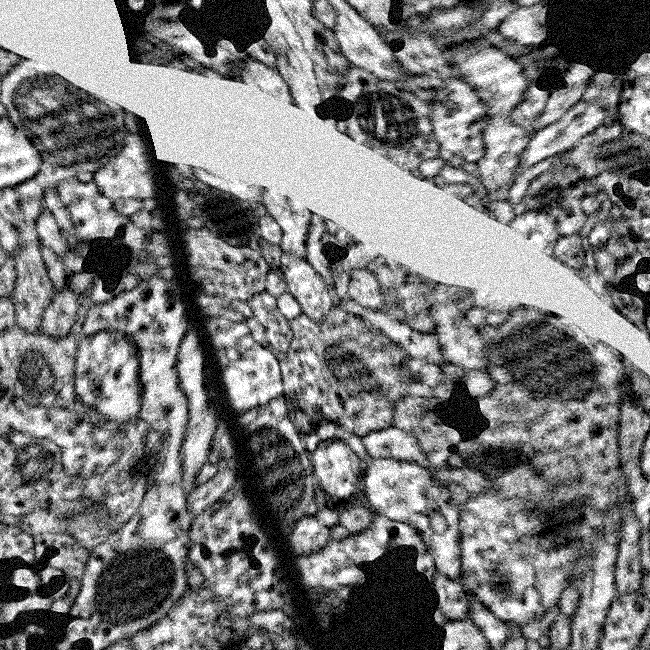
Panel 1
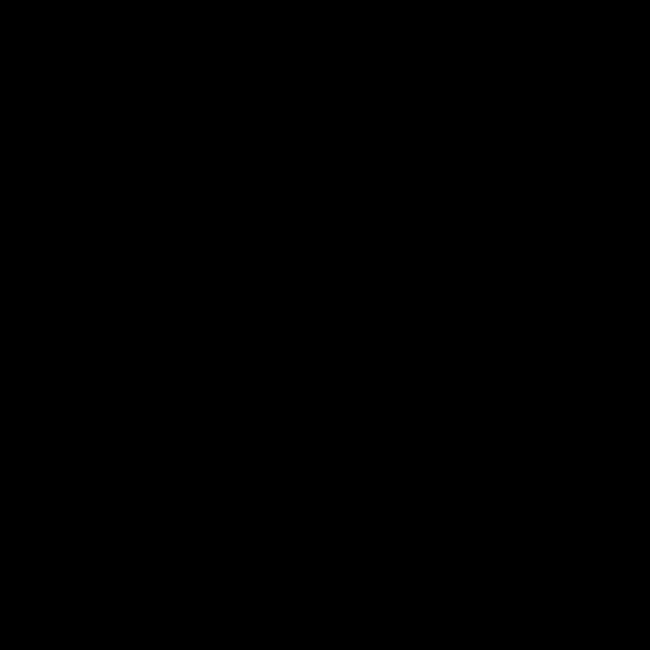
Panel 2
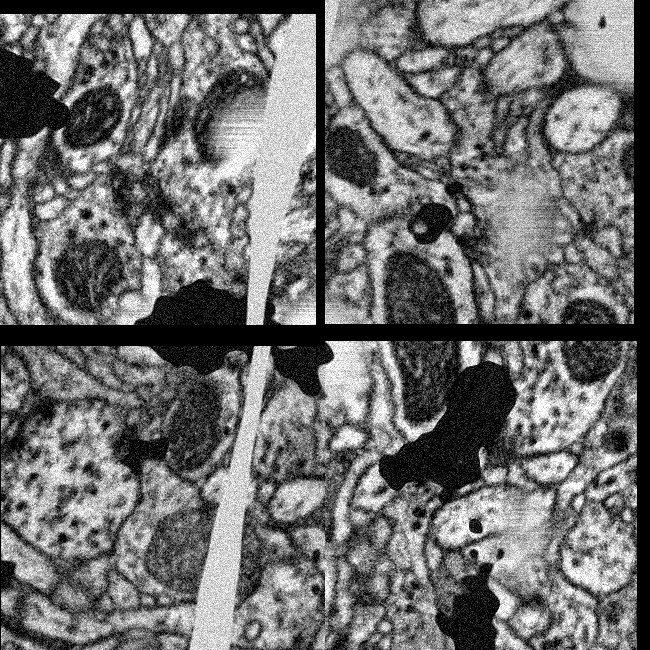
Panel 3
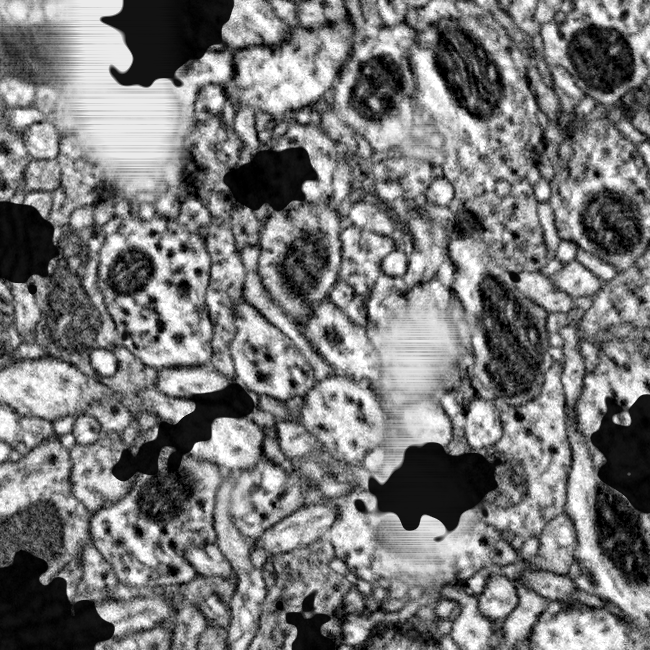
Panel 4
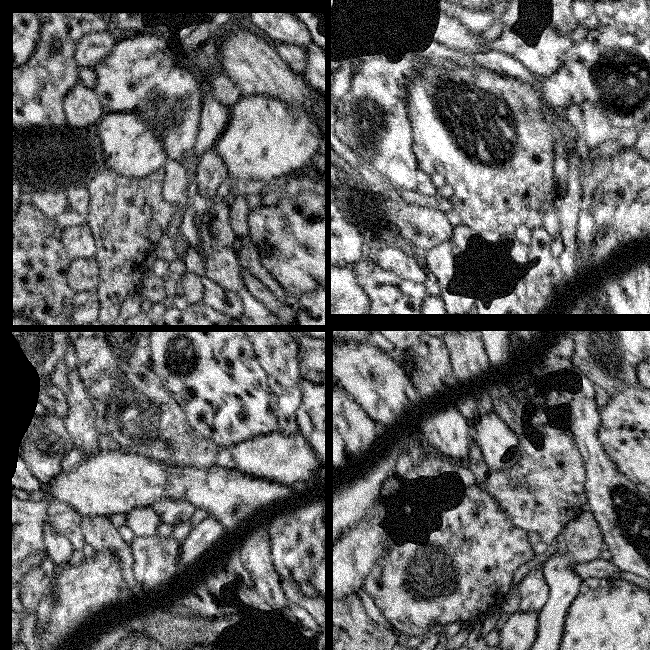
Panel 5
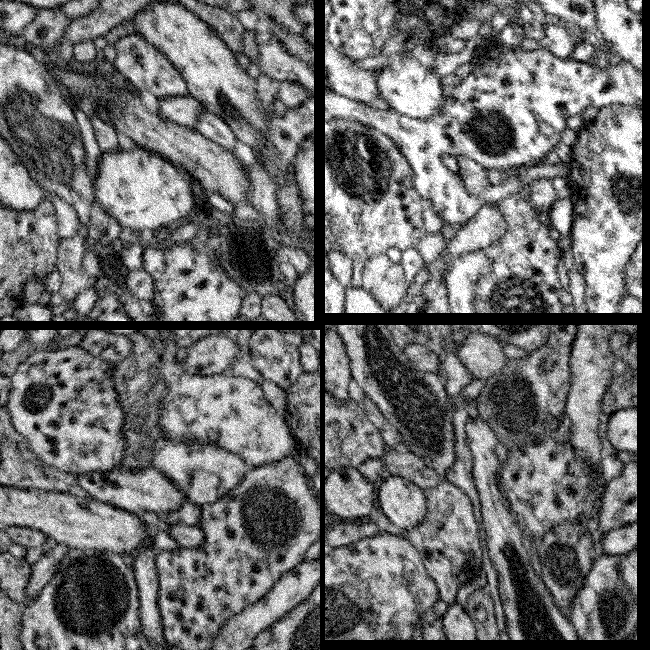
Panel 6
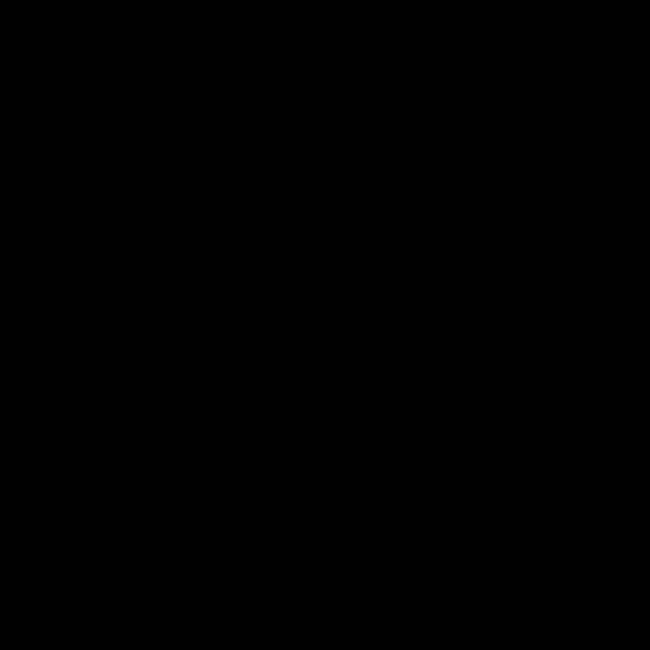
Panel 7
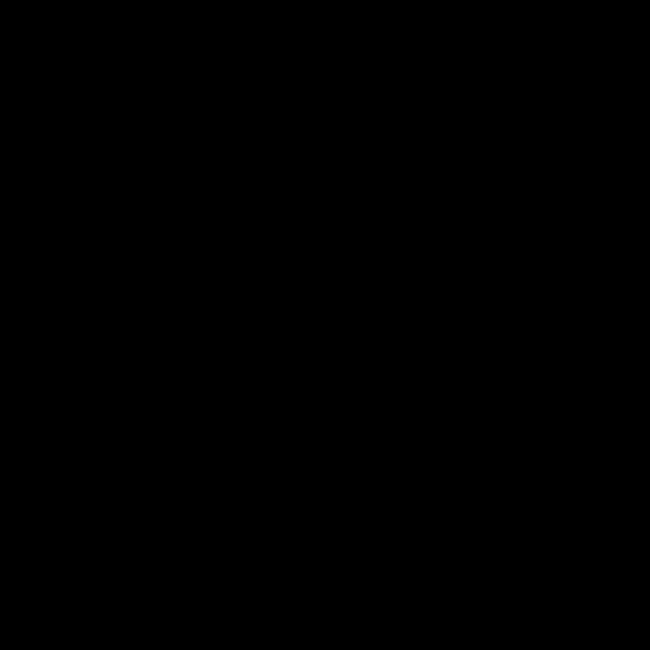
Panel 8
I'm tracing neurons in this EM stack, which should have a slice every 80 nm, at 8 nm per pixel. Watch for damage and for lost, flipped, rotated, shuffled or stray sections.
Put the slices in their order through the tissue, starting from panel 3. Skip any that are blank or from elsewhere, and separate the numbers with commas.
3, 4, 5, 6, 1

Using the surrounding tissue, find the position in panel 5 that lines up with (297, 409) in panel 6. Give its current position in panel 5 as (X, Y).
(419, 371)

